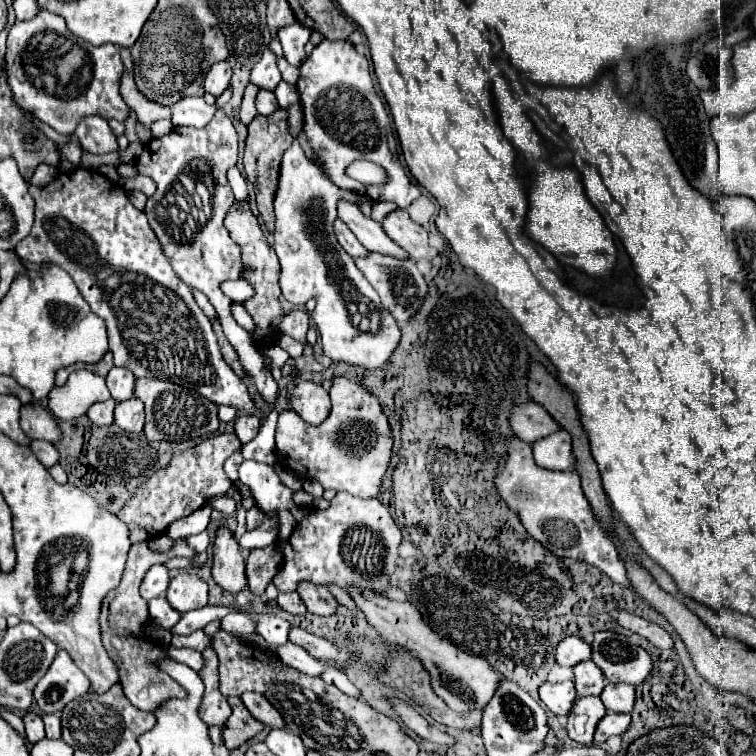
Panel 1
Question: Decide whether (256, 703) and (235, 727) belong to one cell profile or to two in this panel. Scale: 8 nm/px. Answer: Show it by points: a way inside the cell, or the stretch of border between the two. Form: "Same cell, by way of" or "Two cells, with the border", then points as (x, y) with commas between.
Two cells, with the border (241, 697), (248, 712), (265, 727)

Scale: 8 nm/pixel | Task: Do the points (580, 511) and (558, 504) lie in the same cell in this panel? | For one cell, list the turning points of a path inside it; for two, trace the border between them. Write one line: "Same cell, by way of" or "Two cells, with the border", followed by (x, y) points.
Same cell, by way of (571, 514)

